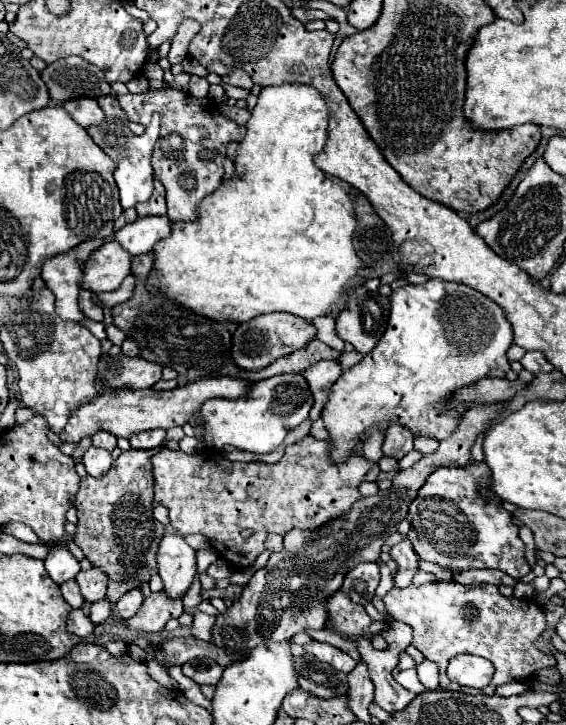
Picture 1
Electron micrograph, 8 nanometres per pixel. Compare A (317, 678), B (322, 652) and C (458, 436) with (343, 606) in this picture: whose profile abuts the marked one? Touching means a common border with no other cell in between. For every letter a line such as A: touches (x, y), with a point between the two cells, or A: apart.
A: apart
B: apart
C: touches (327, 602)

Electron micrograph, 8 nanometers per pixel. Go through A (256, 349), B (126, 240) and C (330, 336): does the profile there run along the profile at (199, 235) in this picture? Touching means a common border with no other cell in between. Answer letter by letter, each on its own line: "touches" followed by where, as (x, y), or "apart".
A: touches (276, 312)
B: touches (164, 237)
C: touches (320, 316)

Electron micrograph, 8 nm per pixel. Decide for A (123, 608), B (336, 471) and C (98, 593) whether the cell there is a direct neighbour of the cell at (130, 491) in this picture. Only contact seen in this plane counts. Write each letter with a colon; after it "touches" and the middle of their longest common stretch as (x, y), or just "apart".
A: touches (129, 591)
B: touches (152, 474)
C: touches (105, 575)

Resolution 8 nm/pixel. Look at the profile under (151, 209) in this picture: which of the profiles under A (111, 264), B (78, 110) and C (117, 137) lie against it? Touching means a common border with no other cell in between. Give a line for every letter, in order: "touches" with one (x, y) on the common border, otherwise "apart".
A: apart
B: apart
C: touches (149, 196)

